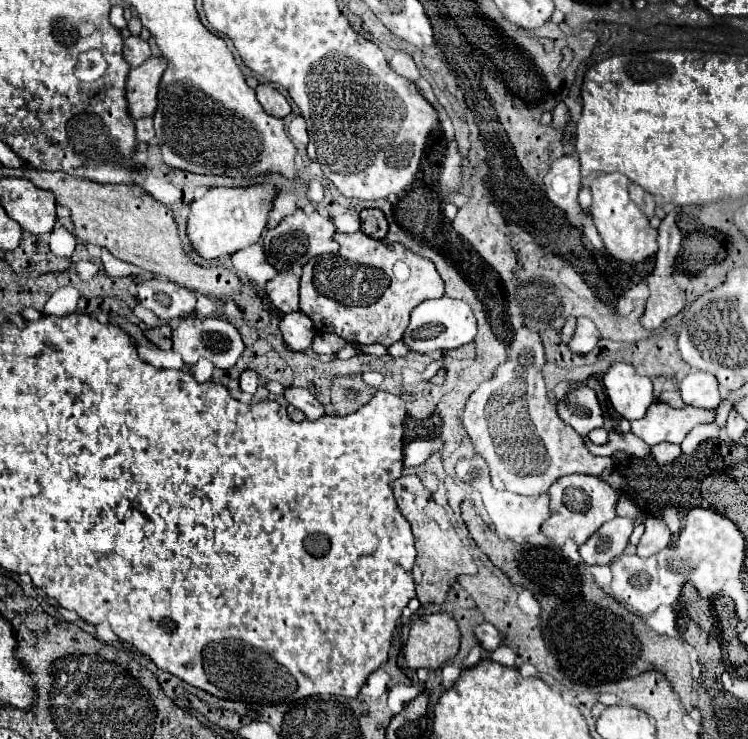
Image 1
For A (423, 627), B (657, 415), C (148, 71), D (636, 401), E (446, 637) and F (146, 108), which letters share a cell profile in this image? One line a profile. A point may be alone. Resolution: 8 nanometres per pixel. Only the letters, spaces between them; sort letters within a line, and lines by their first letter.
A E
B
C F
D

